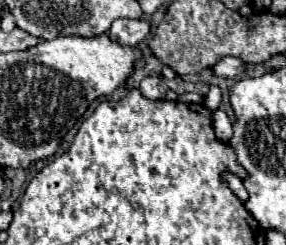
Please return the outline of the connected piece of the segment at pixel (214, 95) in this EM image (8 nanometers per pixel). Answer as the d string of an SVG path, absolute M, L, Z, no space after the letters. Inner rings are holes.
M211 86L207 98L205 98L205 106L209 108L209 112L215 112L221 104L221 90L217 86Z

